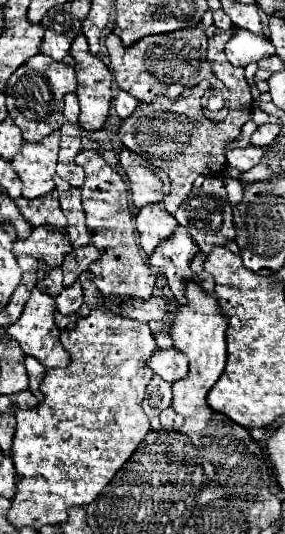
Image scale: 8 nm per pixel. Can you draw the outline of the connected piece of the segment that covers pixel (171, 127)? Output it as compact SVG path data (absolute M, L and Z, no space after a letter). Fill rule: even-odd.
M218 29L216 35L208 39L208 61L212 63L214 75L230 89L230 111L224 121L214 123L204 117L200 105L204 87L196 85L184 91L178 99L158 97L152 99L148 105L140 103L136 111L120 125L118 135L124 147L134 153L140 153L146 161L150 161L154 167L162 169L168 175L170 193L162 201L168 213L176 213L180 203L188 197L192 183L198 175L216 175L222 171L226 163L224 143L236 139L240 135L240 127L252 119L252 97L250 97L248 81L244 77L244 69L232 67L232 63L228 63L224 53L224 45L230 37L232 37L232 29L228 31Z

